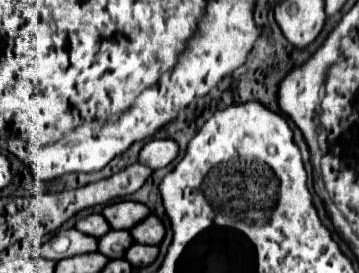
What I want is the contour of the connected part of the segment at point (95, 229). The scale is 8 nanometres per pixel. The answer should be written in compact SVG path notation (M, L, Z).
M92 213L92 215L86 215L86 217L78 219L74 227L82 233L92 235L92 237L102 237L104 233L110 231L110 225L106 223L106 219L100 213Z

